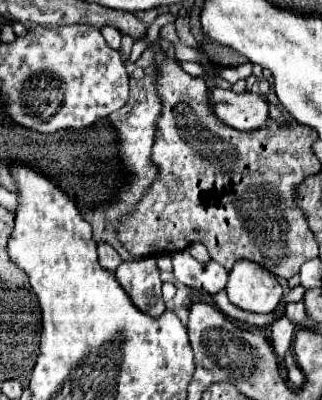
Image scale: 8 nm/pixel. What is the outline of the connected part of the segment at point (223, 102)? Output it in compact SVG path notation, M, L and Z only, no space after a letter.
M213 87L209 91L209 105L225 125L241 131L259 129L269 119L265 99L251 91L237 95L231 89Z

